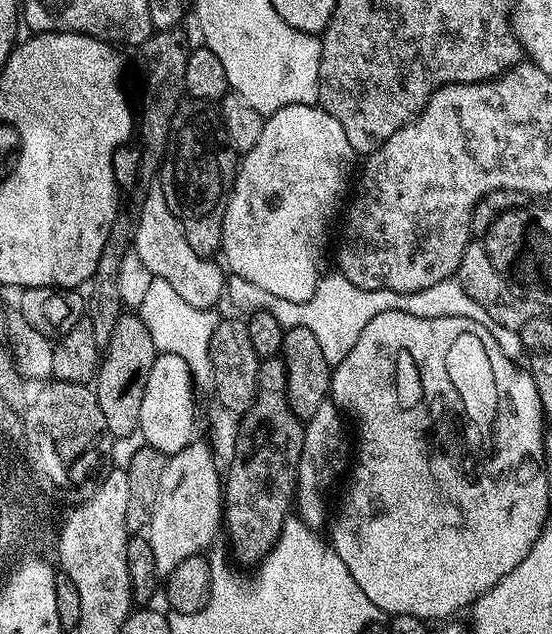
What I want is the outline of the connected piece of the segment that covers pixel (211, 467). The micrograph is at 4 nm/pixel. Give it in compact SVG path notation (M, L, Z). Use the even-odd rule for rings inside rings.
M193 442L168 457L166 470L162 470L162 483L158 486L158 502L154 502L152 517L146 529L150 550L154 550L154 566L157 573L167 574L191 556L207 553L212 539L222 528L222 468L219 468L218 457L212 451L211 443Z

